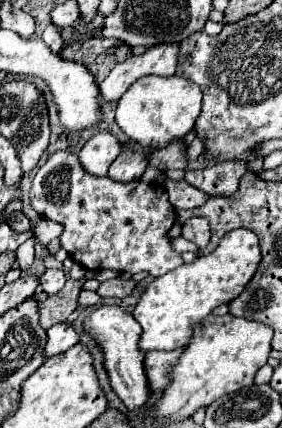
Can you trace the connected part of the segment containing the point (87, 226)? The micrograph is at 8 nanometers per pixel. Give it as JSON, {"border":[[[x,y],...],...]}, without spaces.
{"border":[[[58,151],[38,169],[30,199],[40,217],[64,225],[60,245],[84,269],[114,269],[130,275],[146,271],[160,277],[184,263],[168,237],[176,211],[168,201],[166,187],[160,183],[116,183],[110,177],[94,177],[82,169],[76,155]]]}

